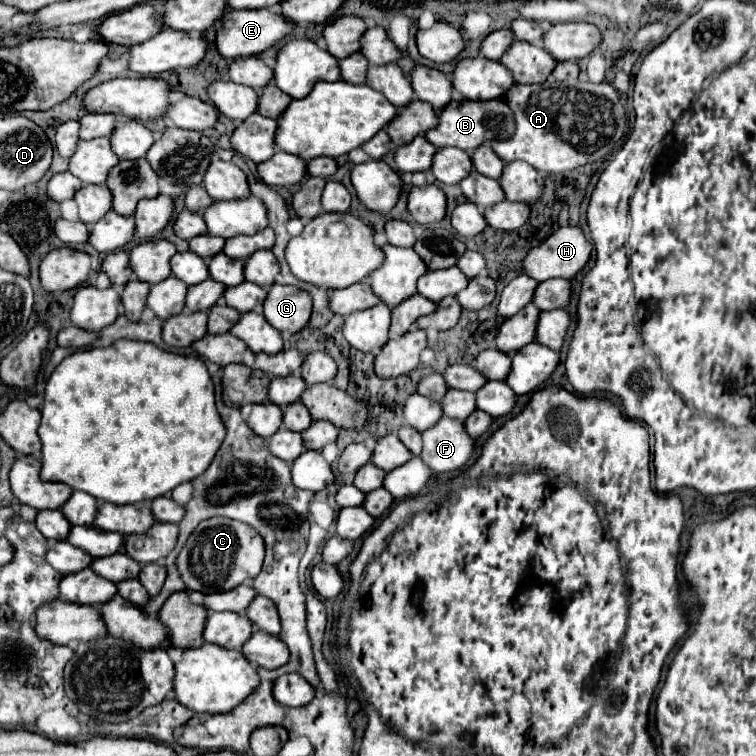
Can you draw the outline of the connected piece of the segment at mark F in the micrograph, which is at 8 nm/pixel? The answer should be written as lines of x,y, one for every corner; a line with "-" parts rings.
442,416
438,424
422,432
424,448
422,462
434,472
452,472
468,462
474,450
474,440
466,434
464,424
454,418

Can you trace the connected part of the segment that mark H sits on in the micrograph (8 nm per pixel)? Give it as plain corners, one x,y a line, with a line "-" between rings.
562,226
562,228
554,230
544,242
530,248
530,252
526,254
526,258
522,262
524,274
538,280
538,282
544,282
548,278
566,278
566,280
570,280
588,262
590,252
592,252
592,246
588,244
588,240
584,238
584,232
578,226

